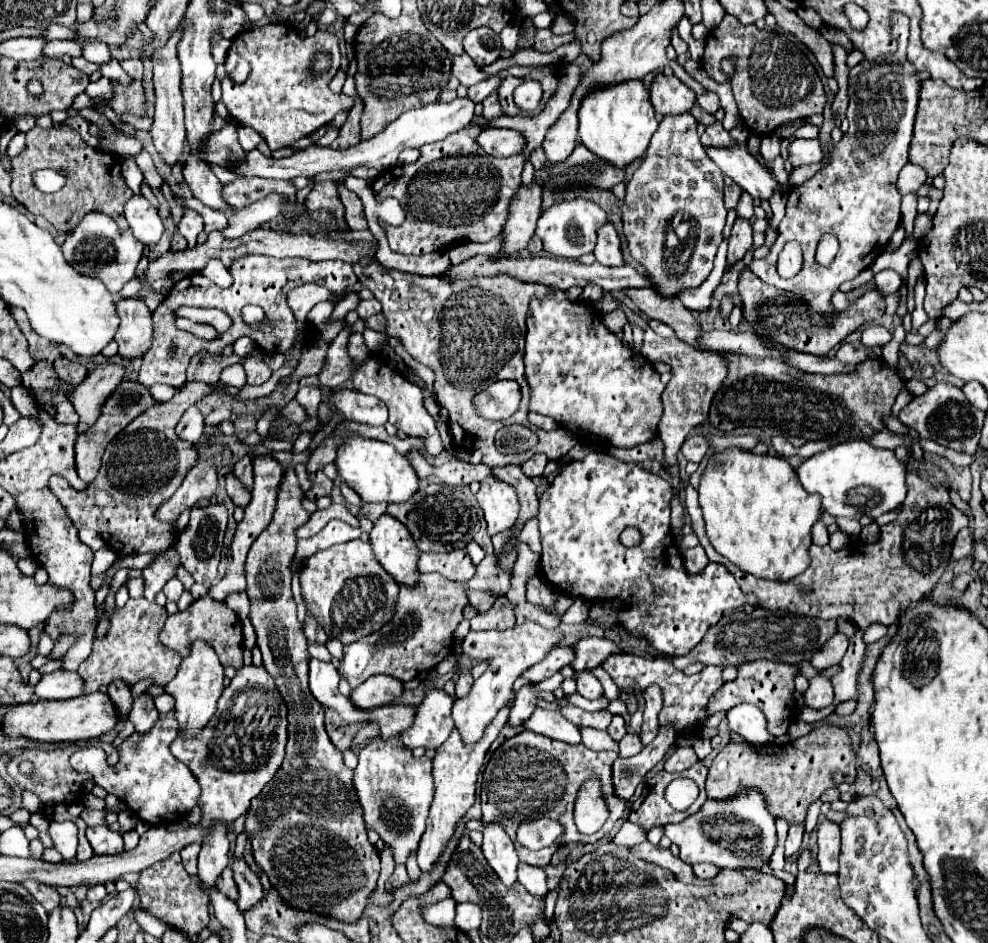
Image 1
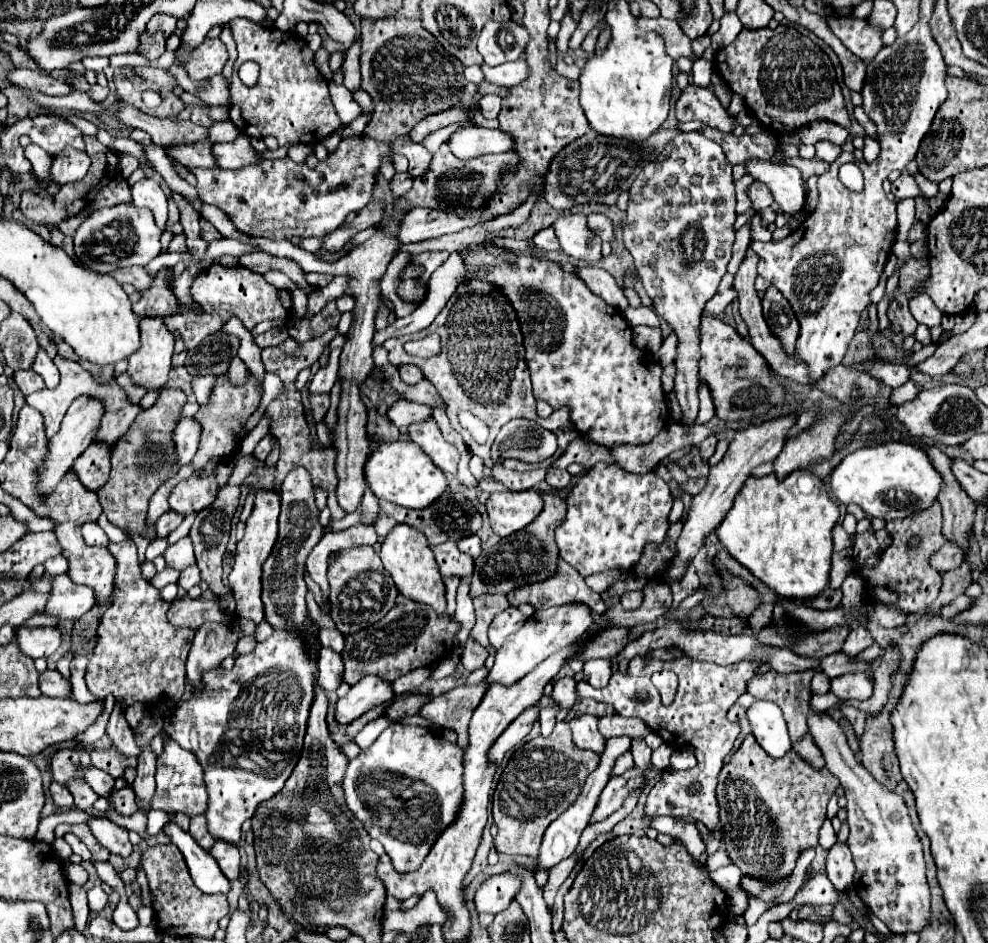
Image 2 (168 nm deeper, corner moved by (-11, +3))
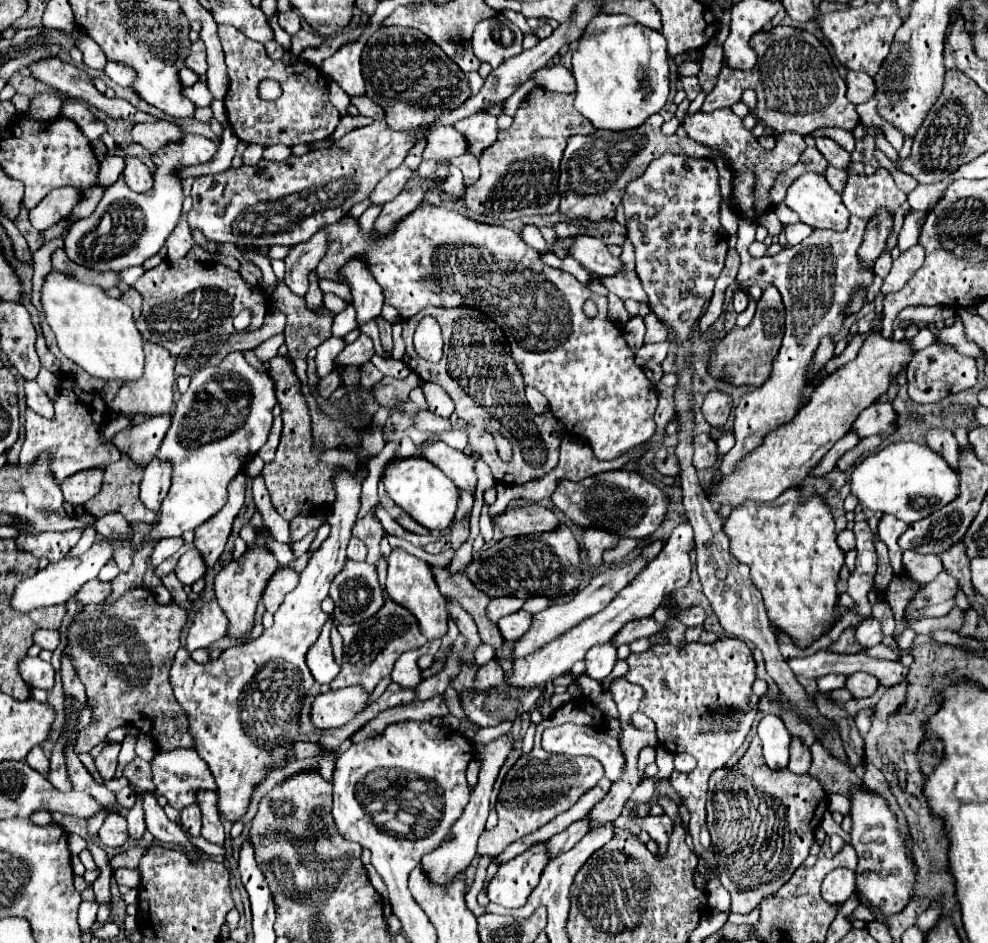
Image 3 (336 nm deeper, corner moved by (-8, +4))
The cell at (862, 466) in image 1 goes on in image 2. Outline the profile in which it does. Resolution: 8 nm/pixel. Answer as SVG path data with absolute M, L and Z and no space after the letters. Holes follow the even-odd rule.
M889 441L857 449L831 473L831 489L839 503L857 503L867 515L885 521L905 519L929 509L937 501L941 487L943 477L933 467L925 449L905 441Z

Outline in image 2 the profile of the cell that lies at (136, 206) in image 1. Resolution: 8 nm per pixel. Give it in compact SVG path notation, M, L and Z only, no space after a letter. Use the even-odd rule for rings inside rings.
M141 179L131 187L131 197L135 199L137 207L149 207L157 219L159 227L167 225L167 195L153 179Z

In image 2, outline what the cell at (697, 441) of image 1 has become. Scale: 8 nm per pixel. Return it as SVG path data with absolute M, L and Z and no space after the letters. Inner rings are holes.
M709 435L703 443L701 443L701 459L709 461L709 457L715 453L715 445L717 445L717 437Z

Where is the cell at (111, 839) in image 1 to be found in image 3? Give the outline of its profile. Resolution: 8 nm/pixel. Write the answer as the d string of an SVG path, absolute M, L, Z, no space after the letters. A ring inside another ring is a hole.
M110 814L110 816L104 820L98 836L100 836L100 842L102 842L104 846L120 848L120 846L128 840L128 830L126 830L126 820L124 820L124 816L120 816L120 814Z

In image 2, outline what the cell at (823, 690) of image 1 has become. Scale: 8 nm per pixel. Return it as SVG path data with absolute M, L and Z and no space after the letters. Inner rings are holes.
M849 673L831 679L831 693L835 693L839 699L869 699L873 695L873 685L867 673Z

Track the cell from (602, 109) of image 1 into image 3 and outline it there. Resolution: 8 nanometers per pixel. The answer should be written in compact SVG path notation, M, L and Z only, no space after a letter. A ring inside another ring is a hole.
M598 14L580 38L578 50L572 56L572 74L576 78L576 100L574 106L584 114L596 128L606 130L630 130L642 126L646 118L660 112L670 94L668 78L668 52L666 38L658 30L650 30L626 14Z

